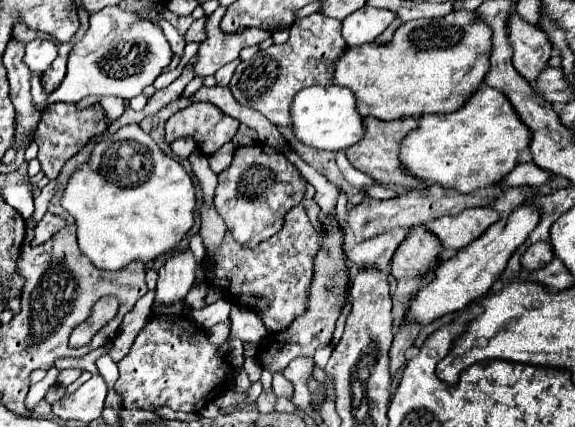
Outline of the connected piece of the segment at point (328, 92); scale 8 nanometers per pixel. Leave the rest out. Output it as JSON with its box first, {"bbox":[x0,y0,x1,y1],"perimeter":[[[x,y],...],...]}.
{"bbox":[292,86,364,150],"perimeter":[[[310,86],[300,90],[292,102],[292,128],[298,140],[318,150],[346,150],[364,136],[364,122],[356,110],[356,96],[344,86]]]}

